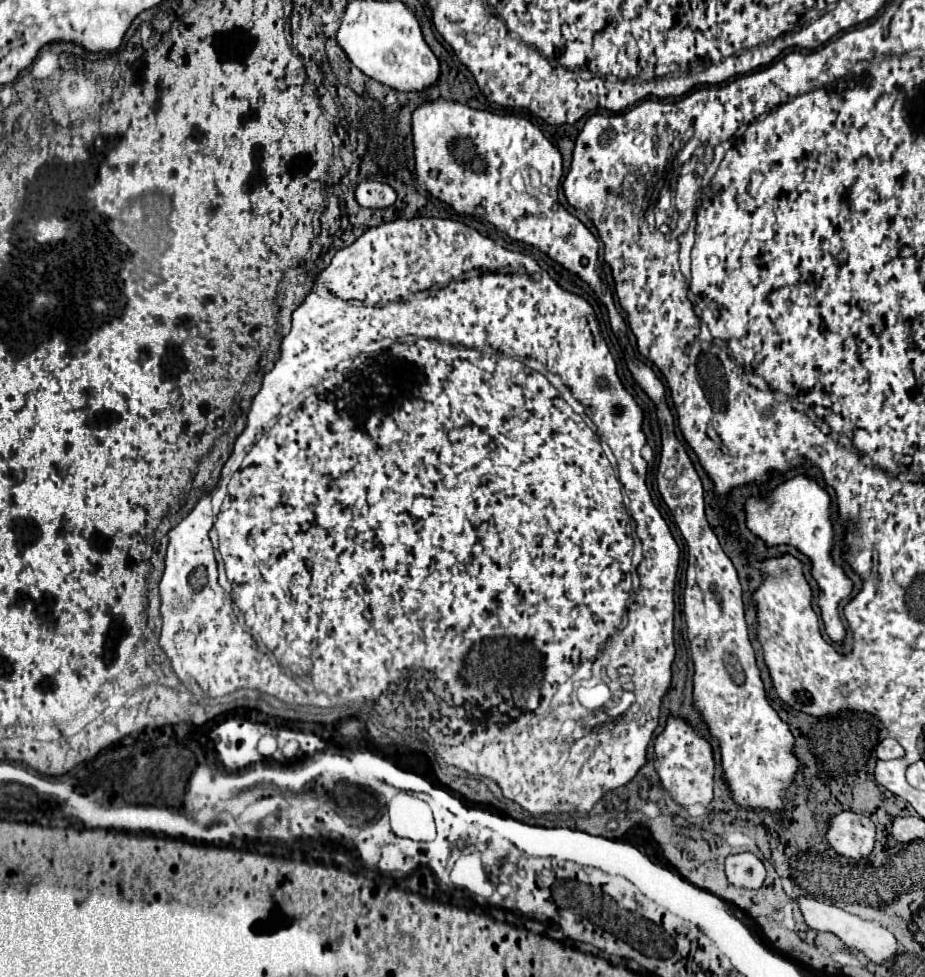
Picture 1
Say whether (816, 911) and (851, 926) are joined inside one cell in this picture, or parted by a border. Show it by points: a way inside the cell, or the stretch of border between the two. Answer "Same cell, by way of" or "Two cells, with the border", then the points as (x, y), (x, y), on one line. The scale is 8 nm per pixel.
Same cell, by way of (834, 923)

